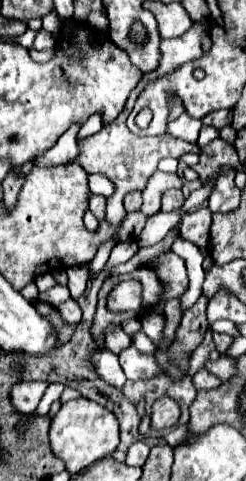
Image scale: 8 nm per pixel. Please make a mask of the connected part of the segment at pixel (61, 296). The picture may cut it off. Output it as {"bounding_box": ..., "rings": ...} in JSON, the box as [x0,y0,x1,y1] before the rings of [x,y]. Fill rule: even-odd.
{"bounding_box":[38,286,70,306],"rings":[[[54,286],[46,292],[40,292],[38,300],[40,302],[46,302],[46,304],[52,304],[52,306],[60,306],[62,302],[66,302],[70,298],[70,292],[66,286]]]}

